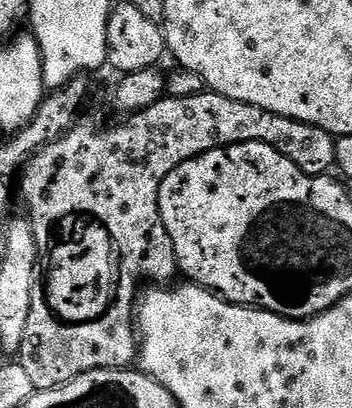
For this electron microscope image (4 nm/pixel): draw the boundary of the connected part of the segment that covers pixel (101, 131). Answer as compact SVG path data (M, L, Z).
M203 92L187 98L161 98L156 104L144 108L140 112L129 115L119 126L93 126L86 120L79 121L67 134L61 134L55 142L49 142L43 150L38 150L26 161L26 165L20 171L22 178L22 198L26 201L25 213L32 224L32 232L36 236L38 245L38 275L34 277L32 288L32 312L28 312L28 332L24 332L24 344L20 355L20 363L28 372L35 391L51 390L57 386L64 386L76 376L87 374L93 370L124 370L135 365L138 356L138 332L136 329L136 303L140 297L138 285L146 284L170 284L175 281L174 274L179 273L176 252L172 248L172 236L168 236L168 228L164 228L164 220L160 216L160 184L180 164L192 160L201 154L212 152L221 146L231 146L241 142L259 142L276 148L300 172L326 176L336 166L336 138L335 135L324 132L324 128L304 124L300 120L292 120L288 116L276 116L276 112L268 112L264 108L256 108L256 104L244 104L240 100L226 98L222 94Z

